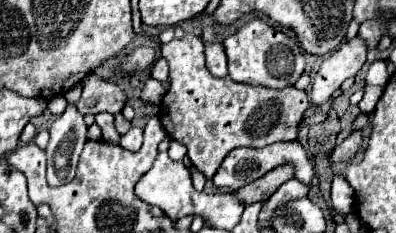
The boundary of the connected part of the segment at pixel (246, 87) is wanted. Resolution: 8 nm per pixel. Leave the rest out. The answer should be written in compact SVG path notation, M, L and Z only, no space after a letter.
M196 34L174 38L162 44L160 50L170 64L170 86L162 98L161 123L171 138L188 148L192 166L208 180L212 180L224 156L234 148L264 148L272 142L296 138L296 126L310 106L304 90L294 86L274 90L230 78L214 78L204 66L204 42Z

